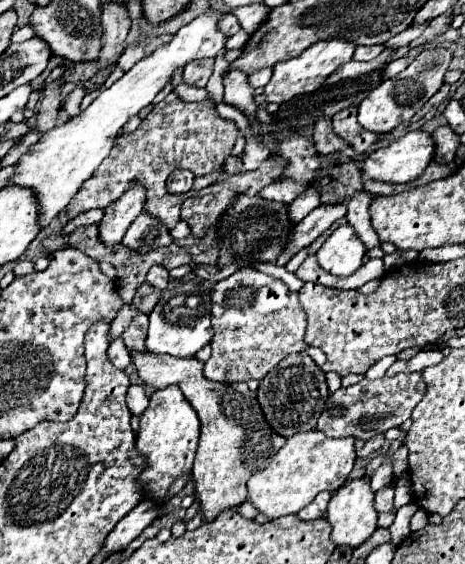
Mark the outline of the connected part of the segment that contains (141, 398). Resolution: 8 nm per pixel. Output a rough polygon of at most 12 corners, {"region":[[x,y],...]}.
{"region":[[131,385],[127,393],[127,407],[133,415],[149,405],[143,385]]}

